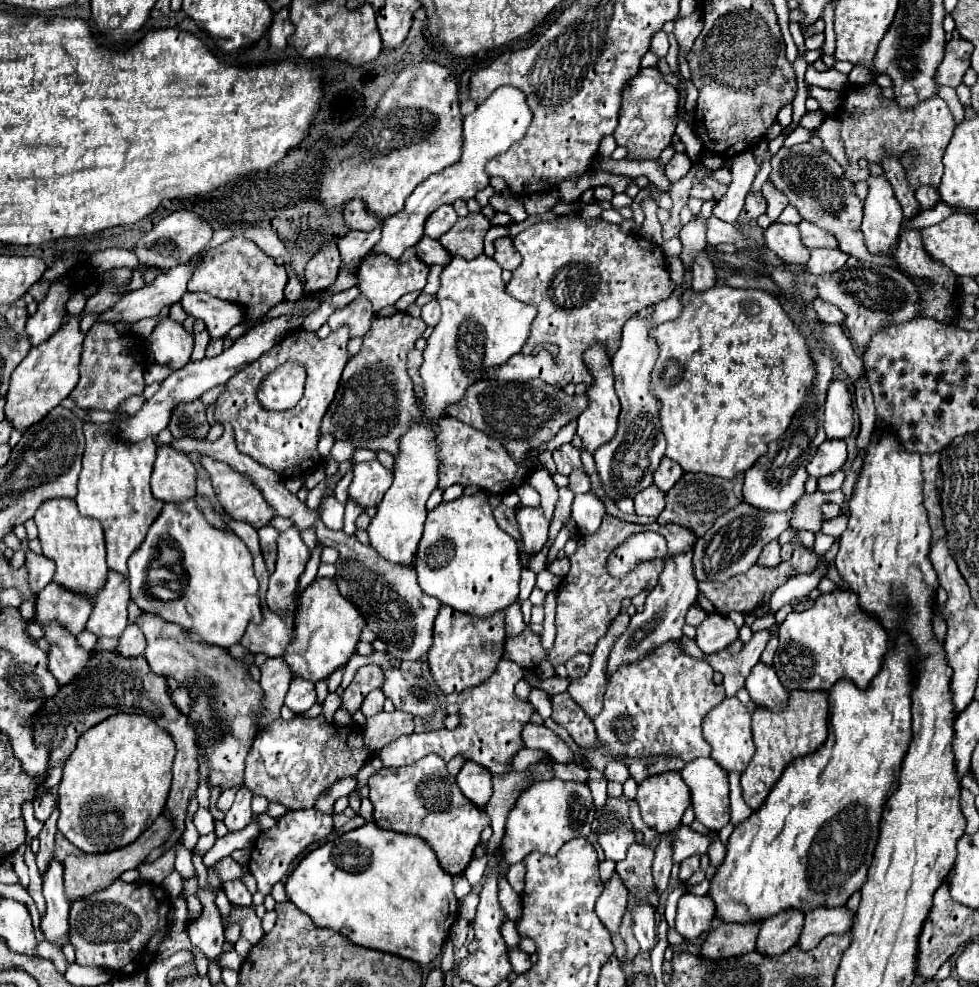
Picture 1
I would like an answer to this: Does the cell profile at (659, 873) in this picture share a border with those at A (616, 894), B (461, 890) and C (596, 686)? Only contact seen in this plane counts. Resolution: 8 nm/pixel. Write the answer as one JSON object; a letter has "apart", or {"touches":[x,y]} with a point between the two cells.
{"A":"apart","B":"apart","C":"apart"}

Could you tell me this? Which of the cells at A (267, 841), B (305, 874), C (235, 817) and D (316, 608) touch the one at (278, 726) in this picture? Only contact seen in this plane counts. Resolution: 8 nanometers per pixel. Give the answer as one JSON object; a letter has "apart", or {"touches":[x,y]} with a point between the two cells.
{"A":{"touches":[301,809]},"B":"apart","C":{"touches":[248,789]},"D":"apart"}

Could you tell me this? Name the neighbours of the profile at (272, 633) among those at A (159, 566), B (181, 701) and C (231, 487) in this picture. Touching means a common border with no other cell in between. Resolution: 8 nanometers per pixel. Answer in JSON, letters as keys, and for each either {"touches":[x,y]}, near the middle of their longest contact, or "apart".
{"A":{"touches":[253,623]},"B":"apart","C":"apart"}

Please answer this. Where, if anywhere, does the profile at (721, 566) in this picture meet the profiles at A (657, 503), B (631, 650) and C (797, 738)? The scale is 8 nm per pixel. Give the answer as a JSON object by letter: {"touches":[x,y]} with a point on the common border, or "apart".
{"A":"apart","B":{"touches":[693,565]},"C":"apart"}

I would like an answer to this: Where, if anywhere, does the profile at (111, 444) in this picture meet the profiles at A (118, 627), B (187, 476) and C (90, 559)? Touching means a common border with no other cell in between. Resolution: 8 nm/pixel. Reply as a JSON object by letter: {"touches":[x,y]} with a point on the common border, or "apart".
{"A":{"touches":[119,573]},"B":{"touches":[150,478]},"C":{"touches":[102,531]}}

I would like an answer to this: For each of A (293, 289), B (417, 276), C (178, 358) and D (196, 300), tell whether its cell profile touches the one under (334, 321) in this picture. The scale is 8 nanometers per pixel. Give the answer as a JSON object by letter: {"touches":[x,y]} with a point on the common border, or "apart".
{"A":"apart","B":{"touches":[370,304]},"C":"apart","D":"apart"}

